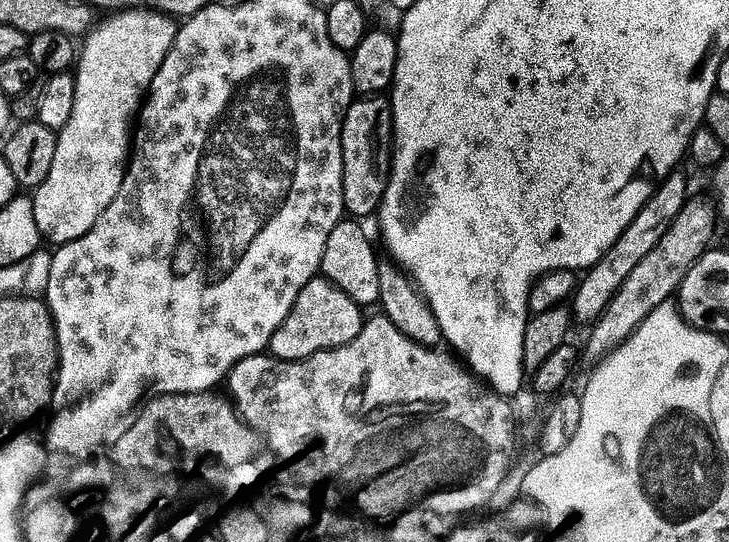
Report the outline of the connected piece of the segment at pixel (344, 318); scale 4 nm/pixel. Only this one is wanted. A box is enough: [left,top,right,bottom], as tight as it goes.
[271,278,365,360]

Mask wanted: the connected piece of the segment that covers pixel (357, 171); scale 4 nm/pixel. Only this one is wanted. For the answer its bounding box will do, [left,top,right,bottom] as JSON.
[342,96,393,220]

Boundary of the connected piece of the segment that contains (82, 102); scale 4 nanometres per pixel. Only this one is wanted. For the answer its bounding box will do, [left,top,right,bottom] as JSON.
[34,6,177,246]

